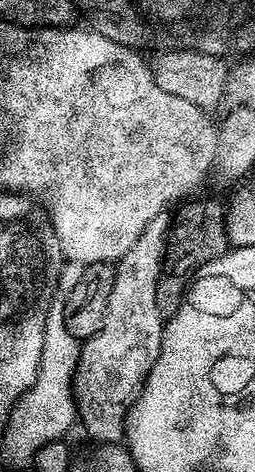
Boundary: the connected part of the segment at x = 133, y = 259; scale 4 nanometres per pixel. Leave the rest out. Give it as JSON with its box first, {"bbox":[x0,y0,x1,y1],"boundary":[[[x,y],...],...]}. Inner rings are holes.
{"bbox":[72,215,170,443],"boundary":[[[161,215],[155,217],[152,222],[146,227],[146,231],[142,231],[142,235],[138,239],[138,243],[126,251],[126,255],[120,258],[115,266],[116,279],[114,281],[114,291],[110,291],[110,307],[106,307],[106,323],[102,323],[102,331],[98,331],[93,337],[87,338],[80,346],[80,358],[76,364],[76,374],[72,380],[72,391],[76,394],[76,411],[78,421],[84,424],[84,429],[93,437],[93,442],[96,443],[120,443],[125,440],[124,423],[128,415],[128,406],[135,401],[136,396],[144,389],[144,382],[147,381],[150,371],[154,367],[154,363],[160,354],[162,347],[162,335],[164,334],[165,318],[158,311],[158,279],[164,270],[164,256],[166,255],[166,247],[168,246],[168,234],[170,232],[170,221],[167,221],[167,216]]]}

